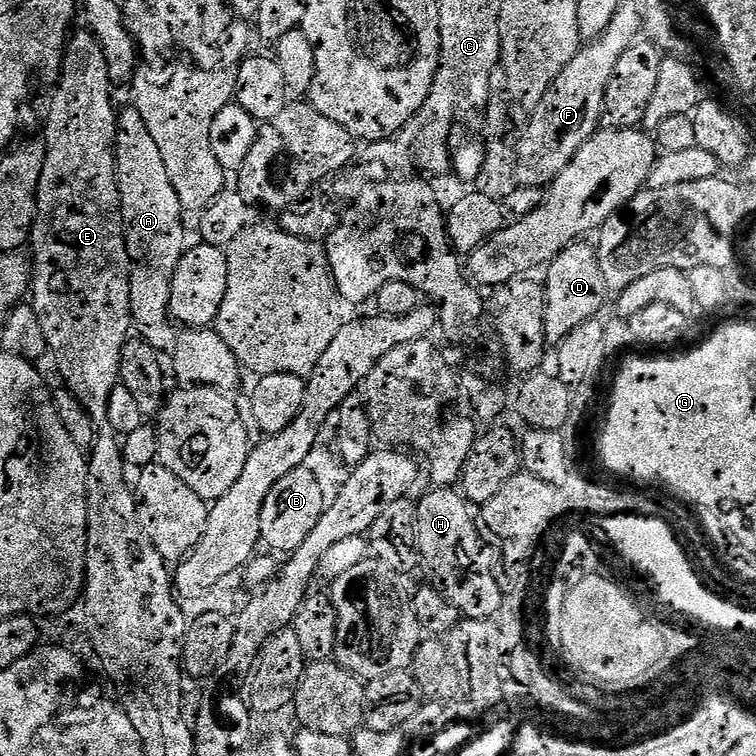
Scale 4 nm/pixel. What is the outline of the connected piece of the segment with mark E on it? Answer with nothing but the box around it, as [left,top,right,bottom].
[30,31,134,416]

